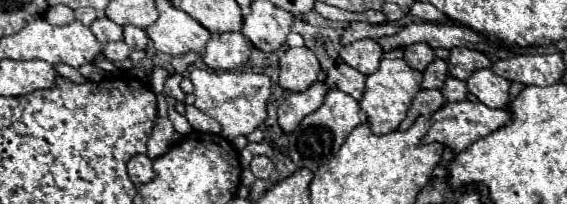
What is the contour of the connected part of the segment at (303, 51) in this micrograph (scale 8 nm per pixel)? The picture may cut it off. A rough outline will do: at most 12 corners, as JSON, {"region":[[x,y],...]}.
{"region":[[306,46],[280,58],[278,84],[304,92],[320,76],[320,62]]}

